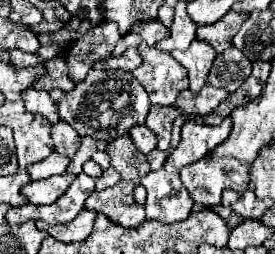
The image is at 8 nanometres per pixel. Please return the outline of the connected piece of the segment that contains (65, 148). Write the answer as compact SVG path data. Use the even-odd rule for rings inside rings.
M59 121L51 127L51 137L55 143L55 151L61 155L67 155L67 157L73 157L73 153L81 145L79 133L71 125L65 125L65 121Z

